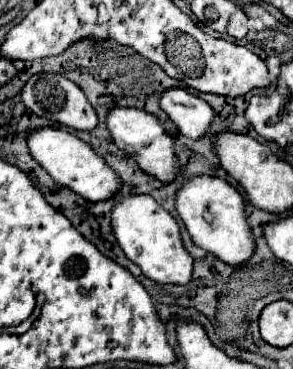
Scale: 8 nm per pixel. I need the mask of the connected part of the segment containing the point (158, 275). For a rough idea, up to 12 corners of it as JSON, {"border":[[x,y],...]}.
{"border":[[151,196],[115,206],[125,256],[159,284],[193,280],[179,224]]}

